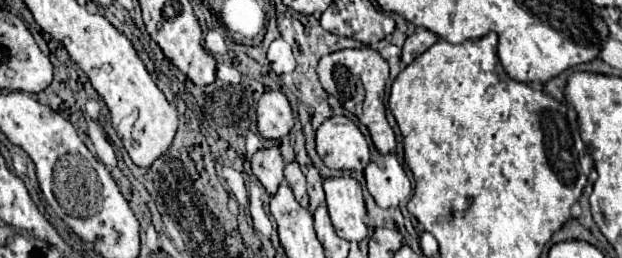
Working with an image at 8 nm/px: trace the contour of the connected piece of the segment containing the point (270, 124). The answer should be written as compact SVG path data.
M266 91L258 101L258 133L264 139L280 139L288 135L294 125L292 107L284 93Z

